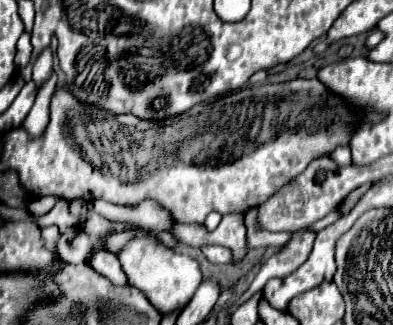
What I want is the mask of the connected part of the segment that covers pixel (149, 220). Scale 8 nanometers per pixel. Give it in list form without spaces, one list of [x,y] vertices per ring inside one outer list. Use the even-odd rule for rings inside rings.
[[[94,200],[92,210],[98,212],[100,216],[108,218],[108,220],[118,220],[118,222],[134,222],[140,224],[148,230],[158,230],[158,232],[168,232],[168,228],[172,226],[172,218],[170,214],[160,208],[156,202],[146,200],[138,206],[126,208],[126,206],[116,206],[116,204],[108,204],[104,200]]]

